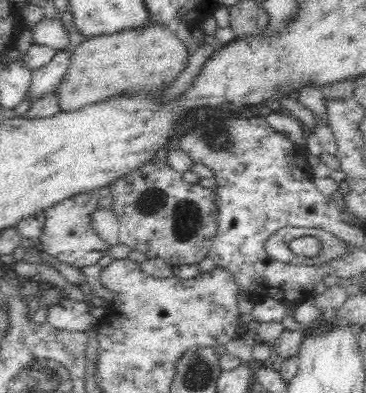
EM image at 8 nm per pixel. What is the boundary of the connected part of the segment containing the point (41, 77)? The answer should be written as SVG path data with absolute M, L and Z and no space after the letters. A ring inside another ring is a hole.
M63 49L59 50L51 62L32 71L32 82L30 82L30 88L24 96L26 102L34 103L45 95L56 92L64 74L68 72L70 53L70 51L66 52Z

